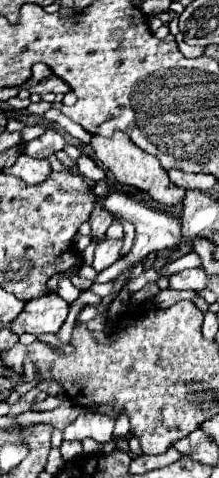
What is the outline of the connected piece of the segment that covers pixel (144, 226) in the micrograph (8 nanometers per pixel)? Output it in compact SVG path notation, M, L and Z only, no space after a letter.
M112 192L110 196L106 196L102 204L104 204L104 208L106 208L108 212L118 214L120 218L124 218L124 220L128 220L128 222L135 225L136 236L130 252L128 252L124 258L120 258L114 266L102 270L102 272L98 274L98 280L96 280L96 282L110 282L110 280L114 280L126 266L132 266L132 264L144 260L148 254L152 254L152 252L162 252L162 250L166 250L166 248L168 248L168 250L174 250L174 248L178 246L178 240L180 240L180 222L178 222L176 218L172 218L172 216L168 216L168 214L164 214L164 212L152 210L152 208L148 208L146 204L140 204L140 202L132 200L130 196L116 194L116 192Z

